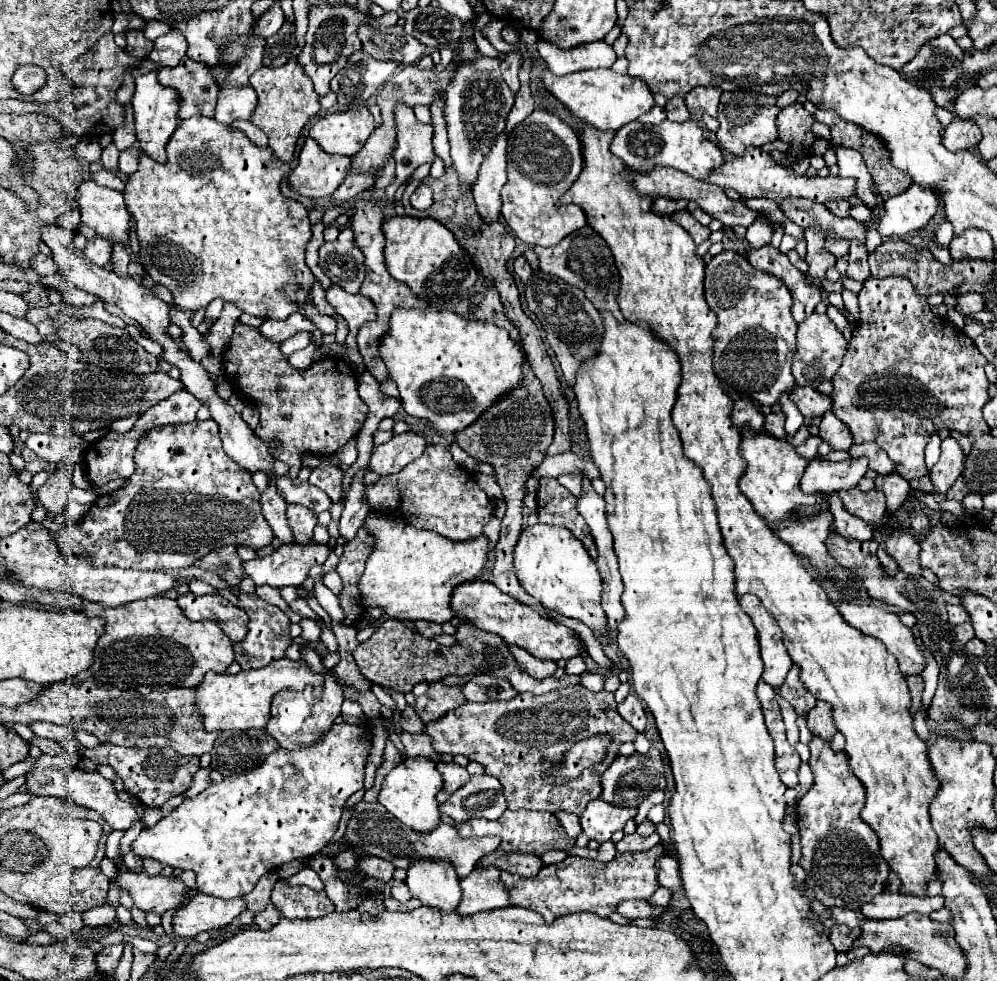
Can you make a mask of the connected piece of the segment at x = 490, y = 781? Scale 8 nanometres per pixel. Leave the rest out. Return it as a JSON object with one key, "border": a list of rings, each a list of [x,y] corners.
{"border":[[[476,775],[466,785],[456,789],[440,811],[456,823],[470,819],[498,819],[506,811],[506,799],[498,779],[490,775]]]}

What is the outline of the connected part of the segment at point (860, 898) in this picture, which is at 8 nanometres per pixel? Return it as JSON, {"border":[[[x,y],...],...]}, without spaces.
{"border":[[[814,737],[810,743],[810,769],[814,773],[814,787],[798,801],[798,827],[800,827],[800,841],[802,841],[802,859],[800,867],[806,871],[806,883],[816,895],[816,899],[824,907],[850,907],[860,911],[860,907],[872,901],[878,895],[888,879],[890,867],[880,855],[878,835],[870,831],[868,823],[862,823],[860,811],[864,807],[866,789],[862,787],[860,779],[850,771],[846,753],[834,753],[826,741]]]}

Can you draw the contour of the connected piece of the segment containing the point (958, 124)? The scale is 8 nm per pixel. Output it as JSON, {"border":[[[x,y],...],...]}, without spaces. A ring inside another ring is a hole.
{"border":[[[954,117],[952,123],[948,127],[942,129],[942,137],[944,137],[944,145],[950,151],[970,151],[980,143],[980,129],[974,121],[966,119],[958,119]]]}

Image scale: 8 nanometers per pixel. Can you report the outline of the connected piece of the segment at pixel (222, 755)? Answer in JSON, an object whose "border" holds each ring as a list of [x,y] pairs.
{"border":[[[264,729],[222,731],[210,751],[210,767],[232,777],[256,769],[274,751],[278,751],[278,743]]]}

